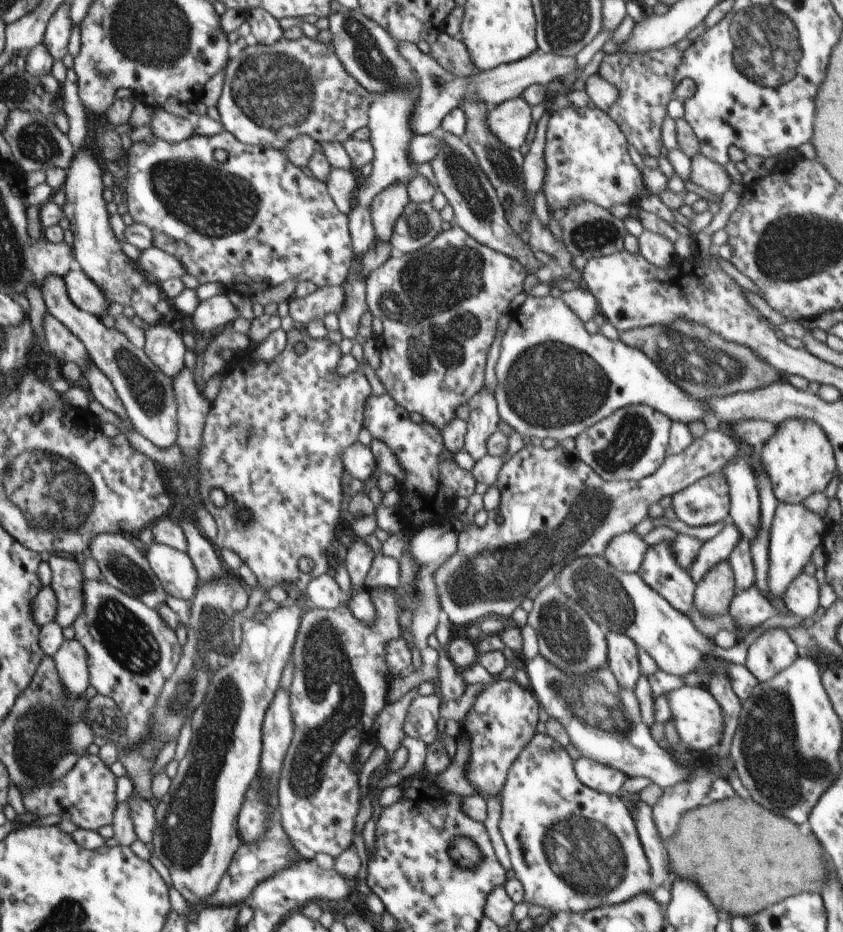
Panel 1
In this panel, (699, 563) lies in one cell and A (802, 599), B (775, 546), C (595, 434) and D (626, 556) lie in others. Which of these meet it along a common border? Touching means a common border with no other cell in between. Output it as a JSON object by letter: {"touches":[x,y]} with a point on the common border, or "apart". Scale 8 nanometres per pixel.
{"A":"apart","B":"apart","C":"apart","D":"apart"}

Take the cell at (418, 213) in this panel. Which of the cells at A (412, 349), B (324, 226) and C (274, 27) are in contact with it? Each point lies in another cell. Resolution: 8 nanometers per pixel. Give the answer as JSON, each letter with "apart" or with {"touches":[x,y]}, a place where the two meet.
{"A":{"touches":[419,248]},"B":"apart","C":"apart"}

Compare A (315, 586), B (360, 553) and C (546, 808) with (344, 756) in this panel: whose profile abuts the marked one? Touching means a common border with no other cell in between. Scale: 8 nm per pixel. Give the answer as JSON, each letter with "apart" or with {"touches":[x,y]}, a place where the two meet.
{"A":{"touches":[328,608]},"B":{"touches":[367,572]},"C":"apart"}

